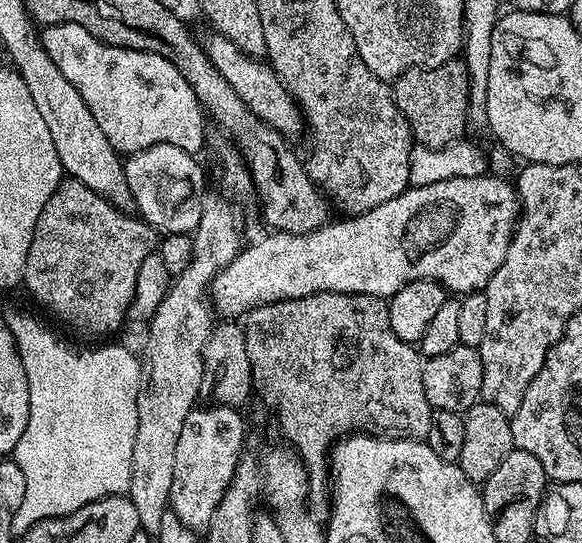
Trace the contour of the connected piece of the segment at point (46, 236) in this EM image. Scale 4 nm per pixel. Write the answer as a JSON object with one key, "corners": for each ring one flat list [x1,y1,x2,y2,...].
{"corners":[[71,178,61,180,58,190,50,194,50,202,42,206,42,214,38,218,38,226,34,226,34,238,30,242,30,254,26,254,26,270,22,281,23,287,28,287,28,292,45,308,48,312,53,312,60,320,65,320,72,328,85,328,88,332,97,332,104,336,107,332,116,332,120,328,120,323,125,323,128,315,128,307,134,298,134,286,138,280,138,266,142,266,142,261,157,247,158,232,140,218,139,215,129,214,123,208,116,208,106,198,94,194,90,186,82,186,82,182]]}

